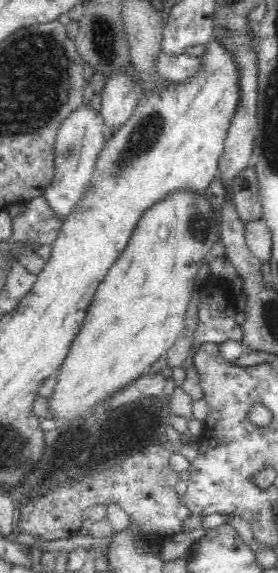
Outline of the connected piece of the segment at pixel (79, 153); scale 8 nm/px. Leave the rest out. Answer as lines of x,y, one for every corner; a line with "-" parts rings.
82,103
66,117
59,126
53,148
54,178
49,187
43,192
49,207
65,219
91,181
95,162
105,145
103,131
106,129
102,114
95,113
91,105

